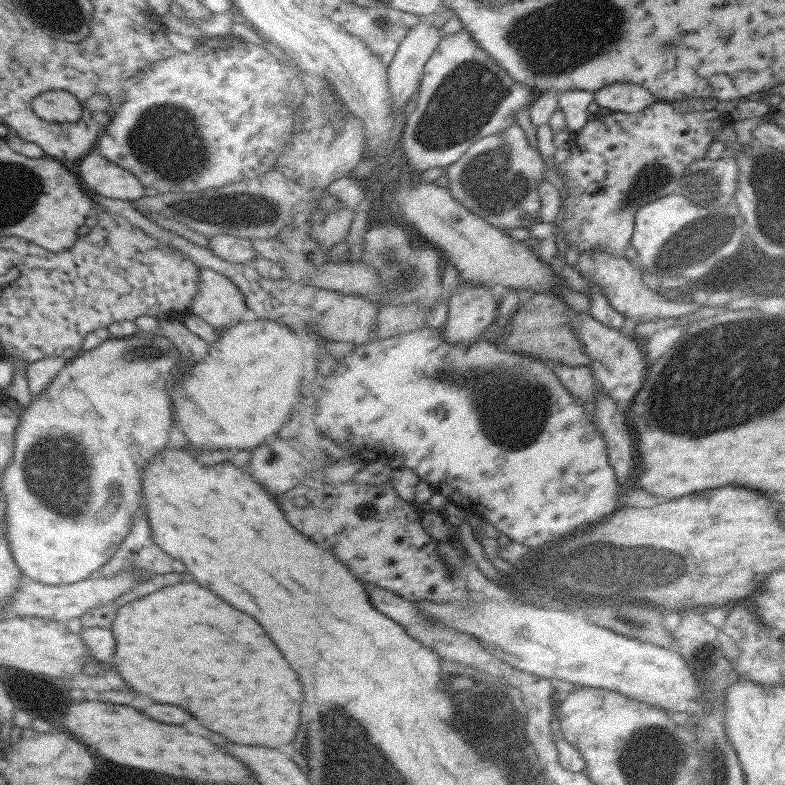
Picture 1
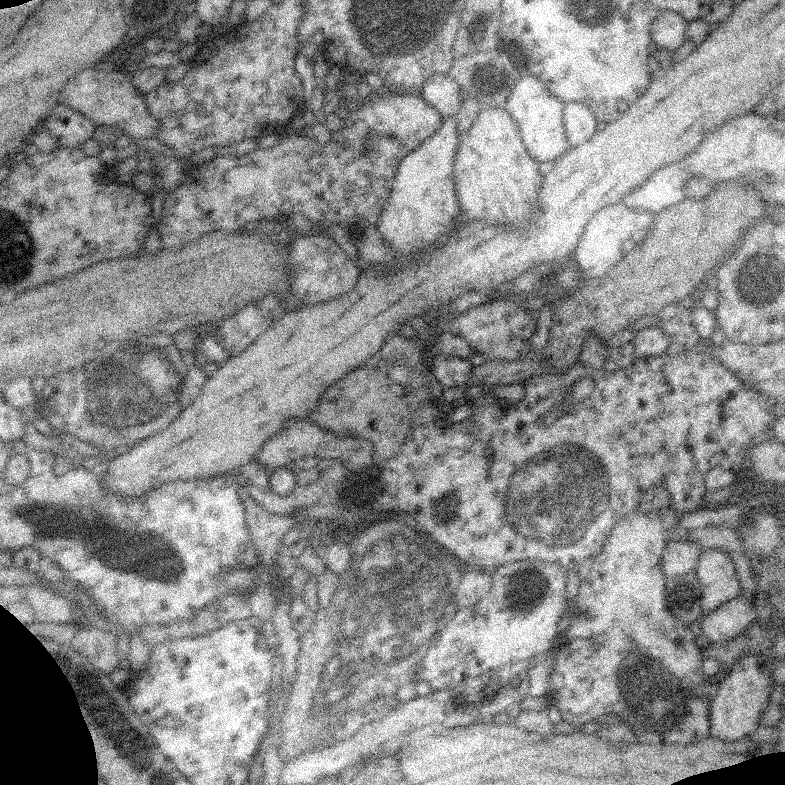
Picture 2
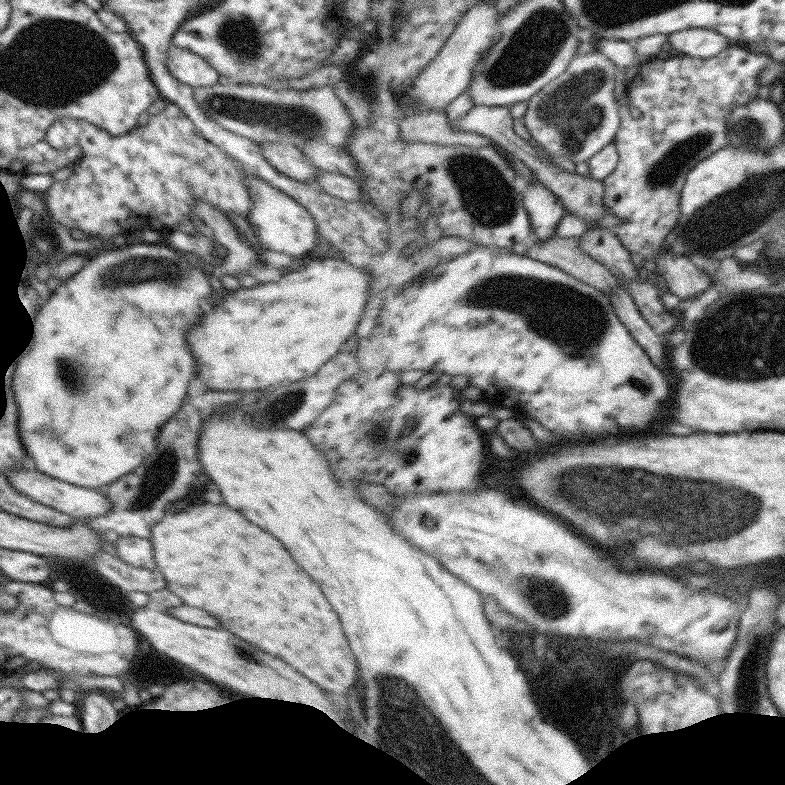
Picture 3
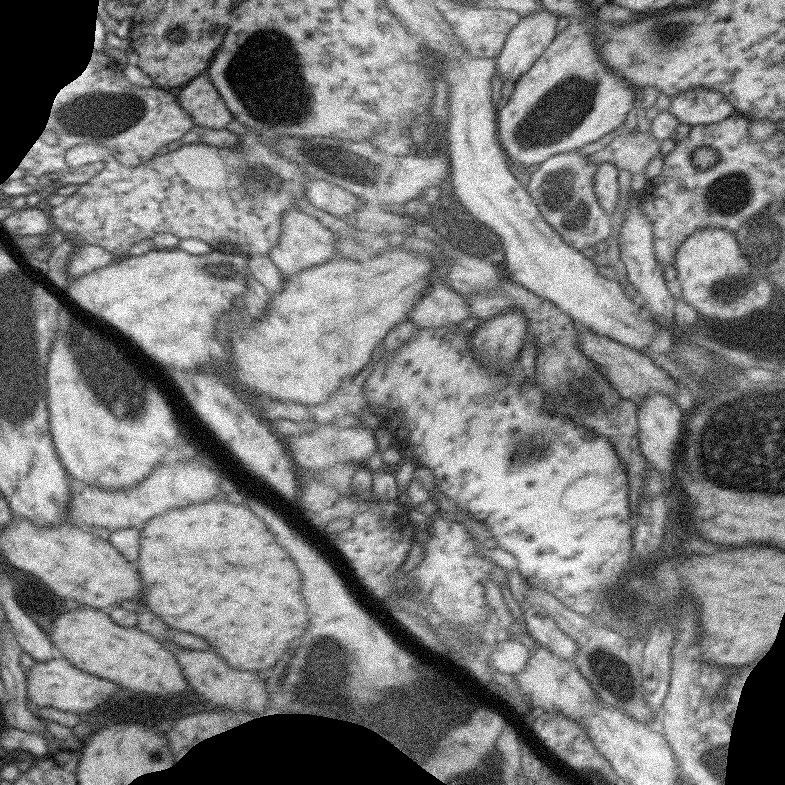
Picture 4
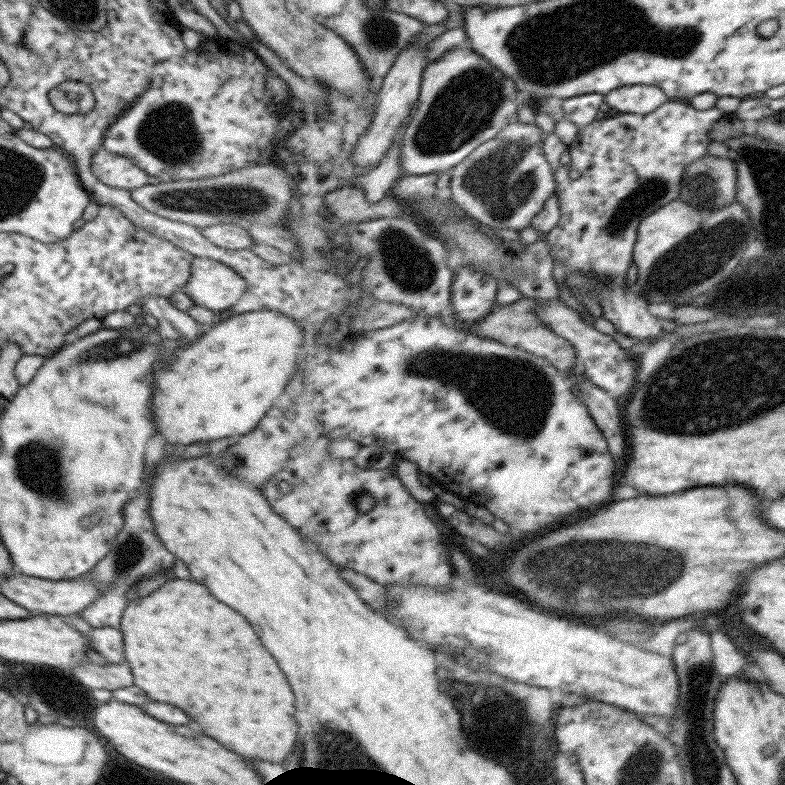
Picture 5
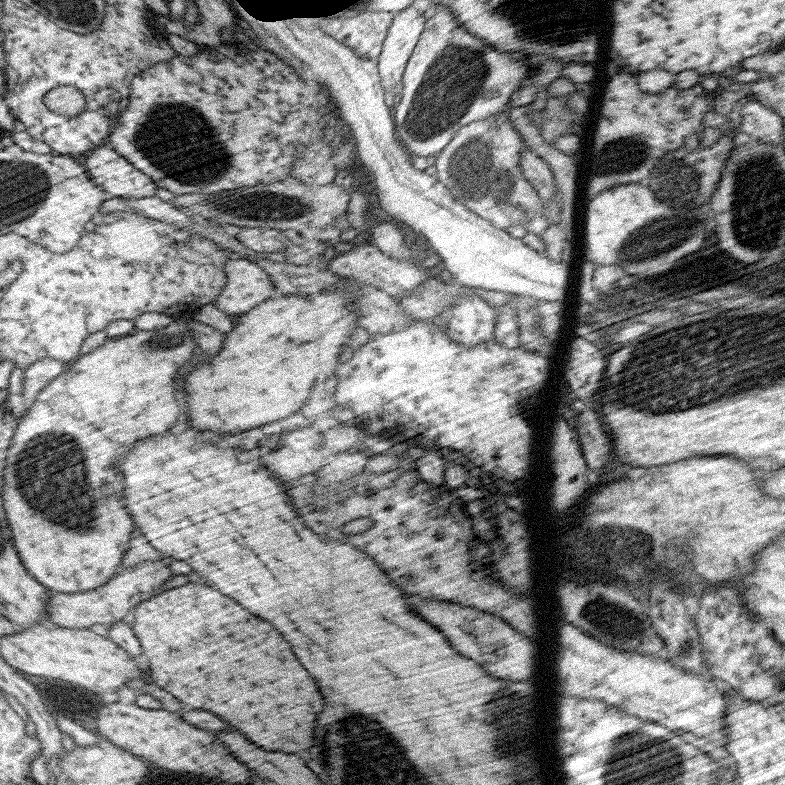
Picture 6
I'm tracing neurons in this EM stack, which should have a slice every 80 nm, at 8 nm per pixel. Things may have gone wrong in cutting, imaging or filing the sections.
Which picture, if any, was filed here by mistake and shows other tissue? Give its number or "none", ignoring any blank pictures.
2

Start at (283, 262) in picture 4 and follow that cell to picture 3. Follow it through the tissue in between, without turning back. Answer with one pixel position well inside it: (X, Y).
(278, 222)

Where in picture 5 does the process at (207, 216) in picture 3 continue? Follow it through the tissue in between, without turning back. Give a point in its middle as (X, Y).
(172, 324)

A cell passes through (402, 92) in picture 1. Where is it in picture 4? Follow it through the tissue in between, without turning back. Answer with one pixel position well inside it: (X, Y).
(531, 40)

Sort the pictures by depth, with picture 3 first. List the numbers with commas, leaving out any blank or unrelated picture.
3, 5, 1, 6, 4

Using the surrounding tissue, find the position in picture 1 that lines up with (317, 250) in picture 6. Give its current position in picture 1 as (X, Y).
(301, 263)

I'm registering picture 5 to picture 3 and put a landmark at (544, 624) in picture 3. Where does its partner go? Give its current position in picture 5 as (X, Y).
(489, 673)

